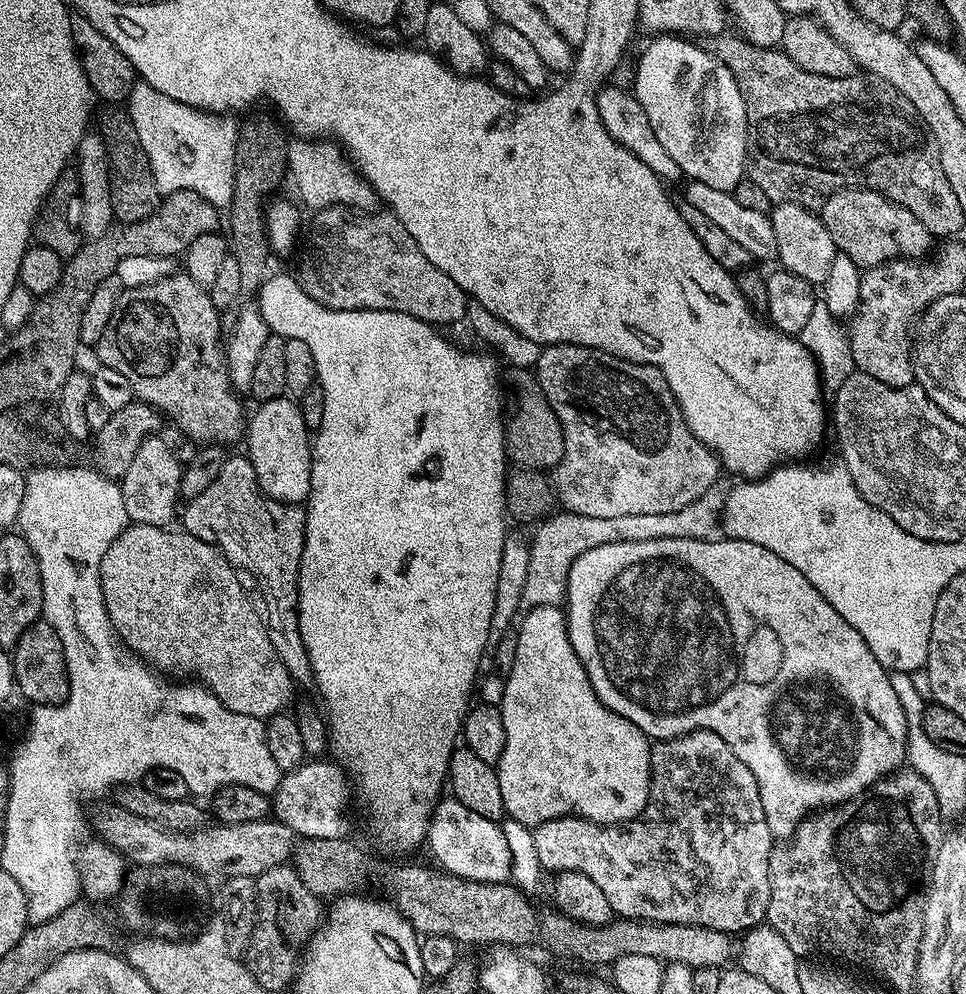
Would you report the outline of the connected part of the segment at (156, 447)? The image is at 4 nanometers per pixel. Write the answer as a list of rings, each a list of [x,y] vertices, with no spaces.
[[[153,434],[147,436],[134,458],[130,467],[119,481],[122,502],[126,502],[126,514],[132,524],[145,524],[167,529],[172,519],[177,519],[180,498],[179,480],[181,463],[176,462],[175,456],[168,449],[168,444],[163,440],[163,435]]]

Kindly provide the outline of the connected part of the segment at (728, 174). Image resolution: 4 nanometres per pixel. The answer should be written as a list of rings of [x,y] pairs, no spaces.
[[[660,34],[649,40],[652,41],[645,46],[644,53],[641,54],[640,61],[636,64],[634,95],[642,106],[642,110],[646,110],[646,118],[650,118],[650,126],[654,126],[654,134],[658,137],[658,142],[662,142],[662,150],[666,150],[666,154],[670,154],[670,158],[674,158],[674,162],[678,162],[681,173],[688,180],[706,182],[706,186],[710,186],[714,190],[732,192],[745,179],[748,163],[748,115],[746,114],[746,102],[743,94],[740,93],[738,82],[732,77],[730,70],[726,70],[726,66],[722,66],[722,62],[718,62],[703,46],[691,39],[681,38],[676,34]]]

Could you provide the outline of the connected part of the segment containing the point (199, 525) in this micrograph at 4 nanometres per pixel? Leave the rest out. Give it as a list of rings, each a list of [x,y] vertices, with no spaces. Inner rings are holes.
[[[244,454],[232,456],[228,461],[225,459],[221,463],[221,473],[214,482],[203,490],[202,494],[187,501],[182,508],[183,531],[202,542],[215,544],[241,573],[249,572],[253,582],[260,587],[260,592],[264,595],[263,611],[266,613],[266,623],[270,629],[270,642],[274,642],[278,658],[282,658],[286,670],[297,685],[313,683],[310,658],[306,654],[306,646],[302,646],[298,630],[298,574],[304,545],[304,514],[303,507],[283,504],[280,500],[265,496],[254,474],[252,461]]]

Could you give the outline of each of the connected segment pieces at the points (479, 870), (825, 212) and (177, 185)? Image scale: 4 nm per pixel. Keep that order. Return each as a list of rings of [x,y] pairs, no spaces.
[[[451,798],[436,801],[428,819],[426,848],[432,851],[433,858],[437,860],[435,863],[443,871],[463,880],[503,884],[512,875],[510,846],[506,846],[503,827],[490,818],[482,818],[482,814],[474,814],[474,810],[466,810],[462,802]]]
[[[842,188],[827,197],[818,215],[843,255],[849,256],[861,269],[872,268],[887,260],[907,258],[919,260],[934,248],[934,237],[910,210],[887,200],[882,194],[865,188]]]
[[[137,82],[126,101],[126,113],[141,139],[154,182],[164,194],[197,192],[217,210],[232,203],[235,192],[235,119],[215,112],[201,112],[174,98],[166,98],[148,84]]]

